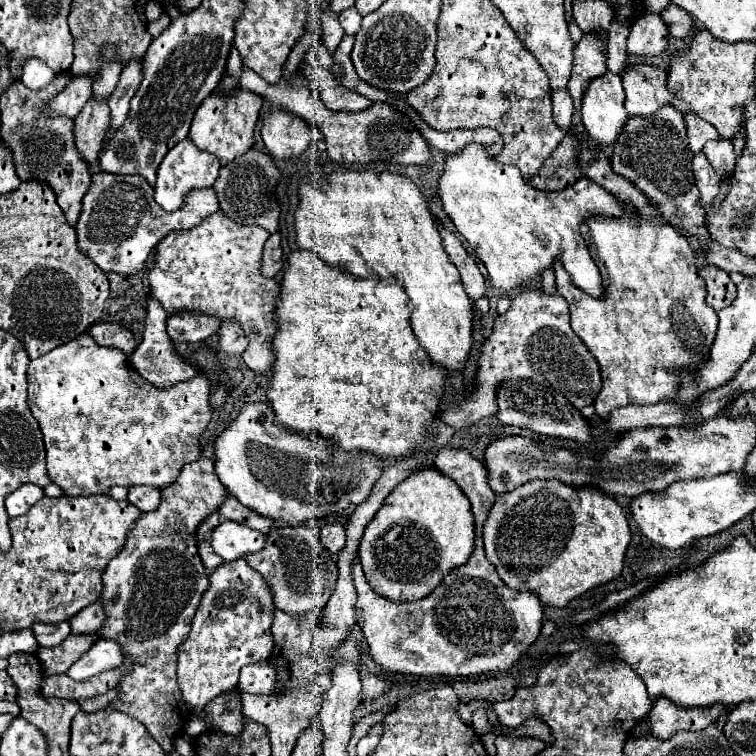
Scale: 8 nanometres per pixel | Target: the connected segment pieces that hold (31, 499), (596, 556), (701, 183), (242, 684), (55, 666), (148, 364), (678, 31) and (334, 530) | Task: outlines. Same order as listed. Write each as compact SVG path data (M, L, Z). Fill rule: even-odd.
M32 483L20 485L16 491L12 491L6 497L6 511L8 511L10 517L24 515L30 509L30 505L34 505L40 497L44 497L44 489L42 487L32 485Z
M556 479L528 481L514 491L496 495L496 503L484 521L482 533L486 557L492 559L500 579L512 589L534 591L544 605L554 607L564 607L588 589L614 581L624 567L630 539L628 519L613 497L592 487L572 487Z
M704 153L694 155L692 169L694 169L694 175L696 175L696 187L698 187L698 191L700 191L700 205L706 209L706 207L712 203L712 199L718 195L722 177L716 175L716 171L714 171L714 169L710 167L710 163L706 161Z
M268 661L246 665L240 669L238 689L244 693L272 693L276 671Z
M84 633L84 635L68 635L66 641L62 641L56 647L40 647L38 657L46 669L48 675L54 673L66 673L66 669L82 657L84 651L88 651L96 641L100 639L98 633Z
M148 299L148 315L146 315L146 329L144 329L144 337L142 337L142 343L136 347L136 351L132 353L132 367L146 379L150 381L154 387L172 387L180 381L188 381L192 377L198 375L198 371L188 363L184 361L184 357L180 353L176 353L174 349L174 343L170 341L166 329L160 327L160 305L156 305L152 299Z
M668 5L660 15L664 17L664 21L666 21L674 39L686 39L688 35L692 35L692 31L694 31L692 15L688 11L684 11L682 7Z
M326 523L322 529L320 529L320 541L322 545L332 553L340 553L344 549L344 543L346 543L346 537L344 537L344 527L340 523Z

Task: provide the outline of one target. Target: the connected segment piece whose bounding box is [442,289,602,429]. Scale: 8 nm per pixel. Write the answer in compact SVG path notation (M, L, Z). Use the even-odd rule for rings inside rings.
M530 289L524 293L512 293L512 307L508 313L498 315L494 321L492 335L484 341L482 353L478 357L478 375L476 375L476 391L468 399L454 399L444 405L442 419L454 429L472 425L482 417L496 415L496 387L508 379L532 379L542 385L564 393L572 405L586 407L592 405L602 379L600 369L592 353L588 353L586 345L576 337L570 327L570 309L564 297L546 295L538 289Z

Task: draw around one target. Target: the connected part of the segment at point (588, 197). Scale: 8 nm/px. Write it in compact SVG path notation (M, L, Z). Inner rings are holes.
M470 145L462 149L458 155L450 155L444 165L444 175L438 181L438 191L442 197L442 205L446 215L456 225L458 233L470 243L474 253L484 263L490 283L494 289L502 293L510 291L524 291L530 289L532 281L536 281L546 269L552 269L554 261L560 261L566 273L570 275L572 283L594 299L604 297L604 283L598 265L592 261L588 245L580 233L584 219L590 217L610 217L622 219L624 205L612 193L608 193L602 185L594 183L588 177L580 177L574 185L566 187L564 191L540 191L526 183L516 167L506 167L494 163L492 157L486 155L482 145Z

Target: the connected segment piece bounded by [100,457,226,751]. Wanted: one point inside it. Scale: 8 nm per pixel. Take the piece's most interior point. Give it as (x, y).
(151, 588)

